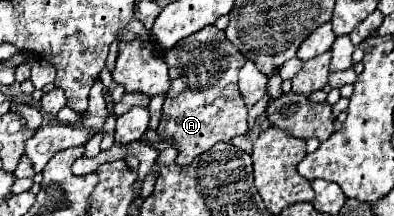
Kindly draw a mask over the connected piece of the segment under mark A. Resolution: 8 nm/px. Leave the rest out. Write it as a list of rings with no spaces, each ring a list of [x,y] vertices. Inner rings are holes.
[[[207,26],[195,32],[195,36],[187,36],[187,40],[181,40],[175,48],[165,52],[171,86],[165,96],[157,134],[163,140],[173,140],[173,146],[179,152],[175,164],[191,164],[213,144],[247,134],[247,108],[237,88],[243,60],[245,58],[227,40],[225,32],[215,26]]]

